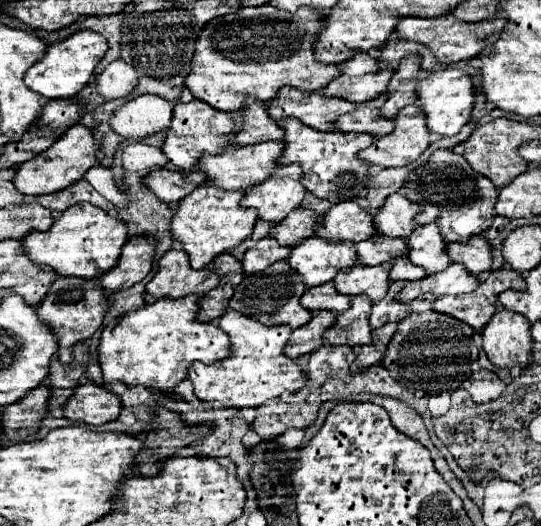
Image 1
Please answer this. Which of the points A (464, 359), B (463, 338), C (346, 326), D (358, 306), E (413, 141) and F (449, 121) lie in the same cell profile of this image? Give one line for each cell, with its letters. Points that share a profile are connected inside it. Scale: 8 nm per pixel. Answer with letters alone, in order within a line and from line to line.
A B
C D
E
F

